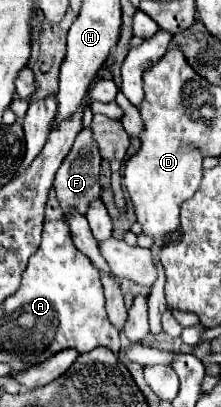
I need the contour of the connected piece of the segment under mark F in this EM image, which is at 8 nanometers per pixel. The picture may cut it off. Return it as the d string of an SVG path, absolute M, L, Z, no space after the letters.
M86 128L76 136L76 142L74 142L70 154L66 156L66 160L62 162L62 166L56 172L54 190L56 190L56 198L60 202L60 210L64 212L64 216L68 216L70 212L80 212L82 216L86 216L90 202L100 198L98 168L100 168L100 154L98 154L98 148L92 140L90 128Z

